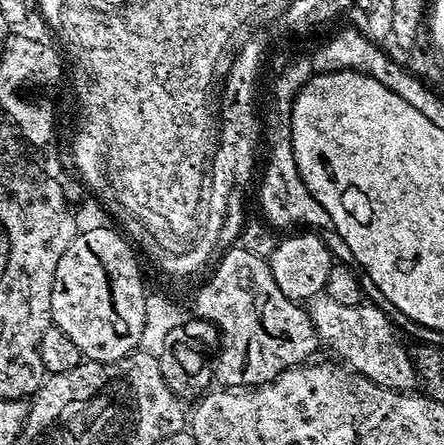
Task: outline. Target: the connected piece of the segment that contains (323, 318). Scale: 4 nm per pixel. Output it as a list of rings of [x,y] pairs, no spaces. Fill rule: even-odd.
[[[320,292],[307,302],[306,310],[321,342],[334,354],[341,355],[345,359],[341,360],[357,375],[364,375],[378,385],[389,387],[391,391],[408,391],[417,386],[416,366],[412,364],[409,348],[404,348],[405,340],[399,337],[392,322],[376,306],[369,303],[361,303],[358,306],[340,305],[338,301],[331,300],[328,294]]]

